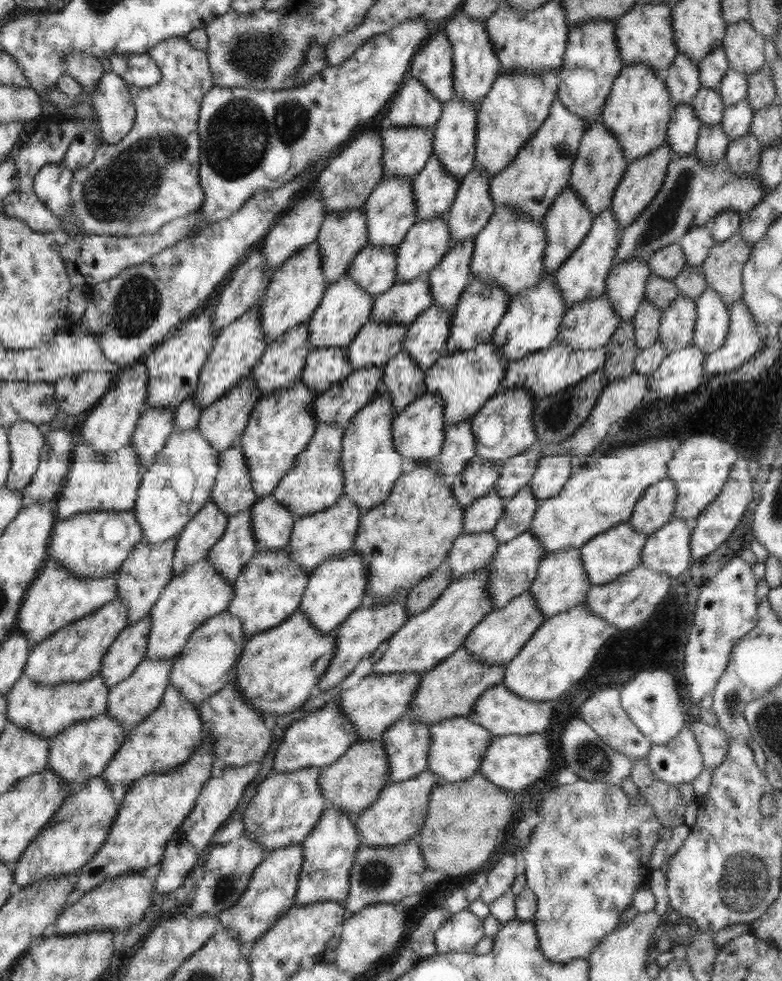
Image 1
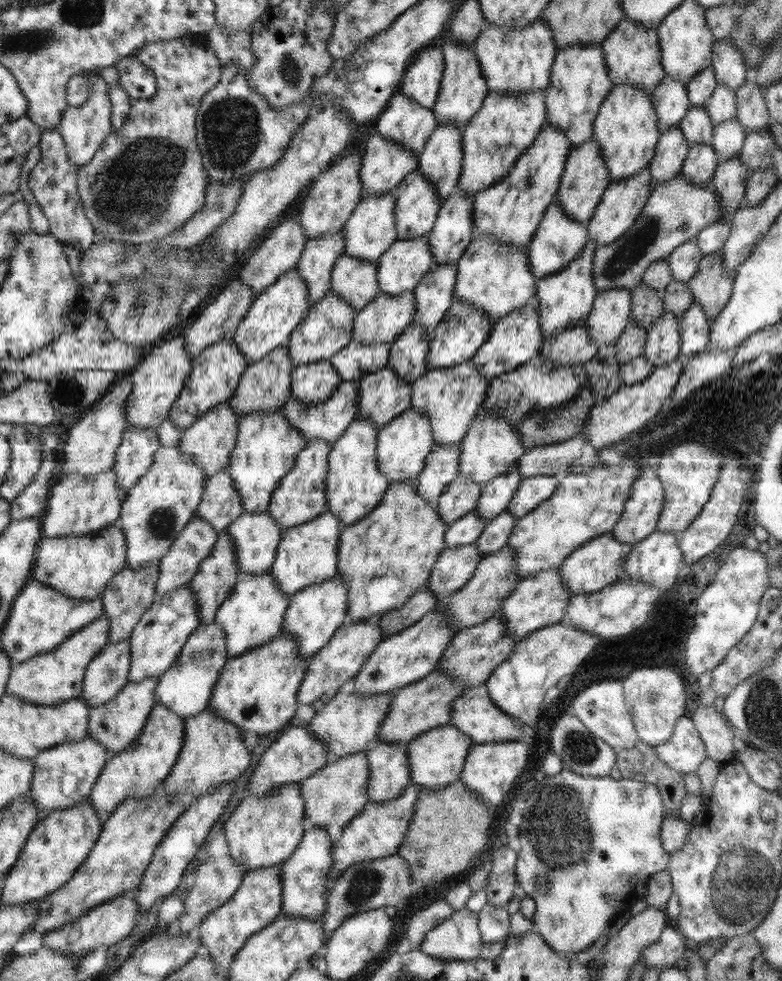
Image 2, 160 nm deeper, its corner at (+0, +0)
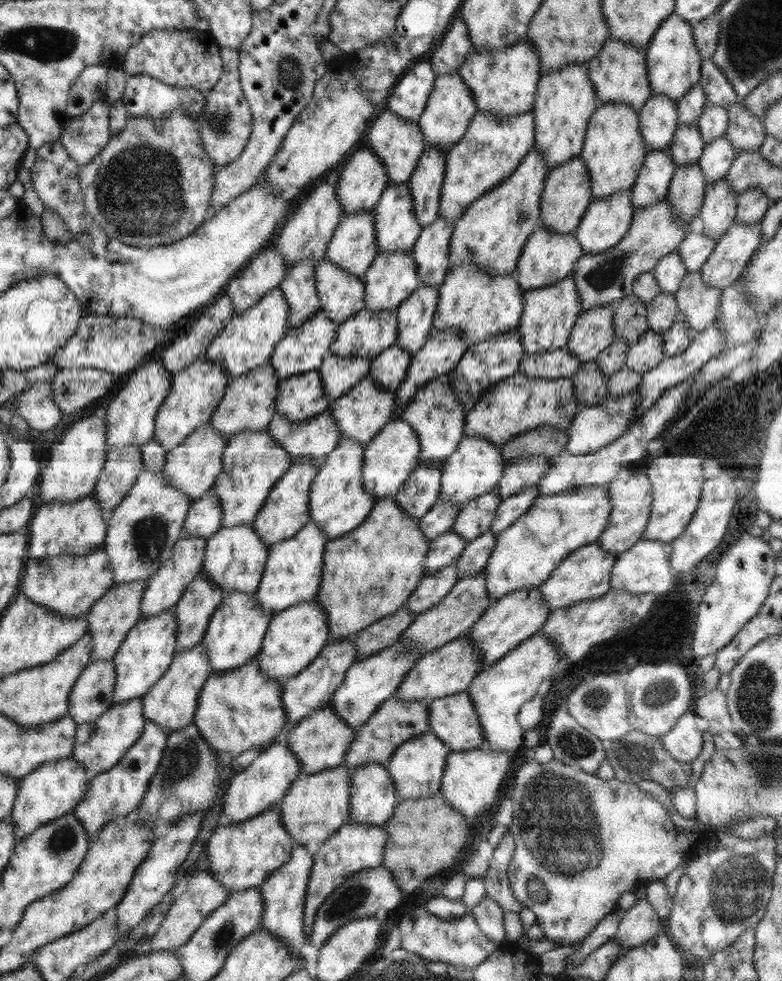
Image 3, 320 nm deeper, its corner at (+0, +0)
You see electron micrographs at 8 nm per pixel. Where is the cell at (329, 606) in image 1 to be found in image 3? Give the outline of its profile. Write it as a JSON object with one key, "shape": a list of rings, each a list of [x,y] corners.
{"shape":[[[315,599],[295,604],[274,614],[269,620],[270,626],[264,634],[260,652],[255,656],[261,673],[273,680],[285,680],[297,675],[320,654],[330,638],[327,614]]]}

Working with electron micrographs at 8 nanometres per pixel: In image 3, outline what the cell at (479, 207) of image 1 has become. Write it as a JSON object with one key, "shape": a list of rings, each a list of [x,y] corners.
{"shape":[[[443,216],[422,227],[419,239],[409,251],[417,264],[417,273],[421,283],[432,288],[439,288],[447,276],[449,268],[449,244],[454,230],[454,222]]]}

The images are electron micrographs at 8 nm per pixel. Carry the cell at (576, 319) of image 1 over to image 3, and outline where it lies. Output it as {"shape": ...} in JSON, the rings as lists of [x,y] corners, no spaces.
{"shape":[[[566,347],[548,352],[525,355],[520,372],[530,378],[558,379],[573,377],[580,369],[580,361]]]}

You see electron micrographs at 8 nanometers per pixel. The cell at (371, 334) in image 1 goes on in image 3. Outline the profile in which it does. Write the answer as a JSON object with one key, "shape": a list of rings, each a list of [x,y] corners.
{"shape":[[[326,356],[319,370],[328,401],[342,397],[370,374],[372,360],[374,358]]]}

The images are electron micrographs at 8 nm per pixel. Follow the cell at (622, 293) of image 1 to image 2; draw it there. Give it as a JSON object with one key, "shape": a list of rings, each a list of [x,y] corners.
{"shape":[[[611,288],[598,292],[585,320],[593,344],[598,349],[615,346],[618,337],[630,322],[630,313],[630,288]]]}

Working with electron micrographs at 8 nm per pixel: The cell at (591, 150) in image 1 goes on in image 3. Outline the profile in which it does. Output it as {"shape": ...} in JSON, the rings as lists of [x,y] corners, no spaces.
{"shape":[[[580,156],[550,169],[544,181],[544,188],[541,190],[541,226],[558,234],[574,233],[592,200],[589,172]]]}

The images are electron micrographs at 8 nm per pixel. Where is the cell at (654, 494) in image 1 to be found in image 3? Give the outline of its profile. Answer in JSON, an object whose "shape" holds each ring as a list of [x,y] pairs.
{"shape":[[[644,470],[636,472],[627,480],[613,480],[608,484],[608,493],[612,510],[610,511],[606,526],[597,538],[597,543],[608,554],[620,554],[628,550],[635,542],[641,540],[648,519],[652,512],[652,483]]]}

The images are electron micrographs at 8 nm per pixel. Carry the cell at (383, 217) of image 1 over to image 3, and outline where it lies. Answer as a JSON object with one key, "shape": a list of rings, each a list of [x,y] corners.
{"shape":[[[367,210],[342,216],[325,258],[348,274],[363,279],[378,253],[373,210]]]}

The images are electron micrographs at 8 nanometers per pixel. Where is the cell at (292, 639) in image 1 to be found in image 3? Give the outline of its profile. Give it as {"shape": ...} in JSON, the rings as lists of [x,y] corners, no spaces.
{"shape":[[[255,658],[240,668],[214,671],[200,690],[192,723],[219,756],[227,755],[231,759],[254,746],[265,749],[280,740],[280,730],[287,723],[281,701],[283,682],[284,679],[273,680],[262,674]]]}

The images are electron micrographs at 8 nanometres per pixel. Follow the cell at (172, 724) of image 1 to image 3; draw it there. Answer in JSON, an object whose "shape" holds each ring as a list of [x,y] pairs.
{"shape":[[[147,720],[140,738],[126,751],[126,754],[108,771],[90,777],[87,793],[73,810],[84,831],[91,837],[111,820],[133,814],[141,803],[152,775],[160,764],[169,731],[159,724]]]}

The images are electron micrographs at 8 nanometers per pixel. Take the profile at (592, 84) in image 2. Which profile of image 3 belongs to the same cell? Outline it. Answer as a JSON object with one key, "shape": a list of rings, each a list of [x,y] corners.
{"shape":[[[575,62],[560,70],[542,74],[533,104],[535,149],[544,157],[549,168],[556,168],[578,157],[585,139],[588,119],[597,109],[596,91],[589,80],[587,63]]]}

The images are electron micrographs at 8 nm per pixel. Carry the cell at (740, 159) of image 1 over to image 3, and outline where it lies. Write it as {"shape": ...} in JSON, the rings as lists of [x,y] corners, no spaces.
{"shape":[[[721,178],[705,190],[699,214],[702,218],[703,234],[719,240],[733,223],[736,216],[738,194],[725,178]]]}

